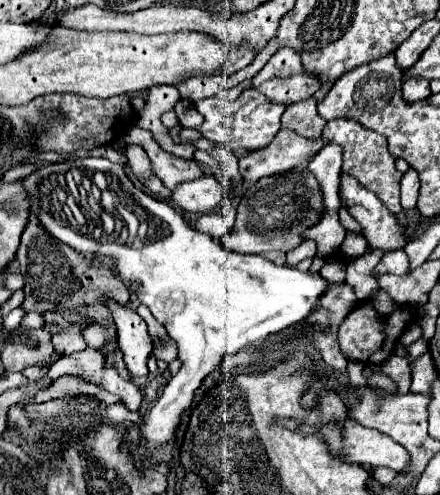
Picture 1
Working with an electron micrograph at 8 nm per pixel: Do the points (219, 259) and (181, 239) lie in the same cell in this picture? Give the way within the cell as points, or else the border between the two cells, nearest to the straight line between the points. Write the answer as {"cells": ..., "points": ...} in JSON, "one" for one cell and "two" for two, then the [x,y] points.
{"cells":"one","points":[[201,255]]}

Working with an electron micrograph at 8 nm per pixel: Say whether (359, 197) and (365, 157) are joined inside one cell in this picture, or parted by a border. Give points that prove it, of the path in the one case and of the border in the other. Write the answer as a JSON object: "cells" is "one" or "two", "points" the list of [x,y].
{"cells":"two","points":[[342,172],[353,175],[362,184],[364,189],[376,195],[390,210],[390,213],[396,216]]}

